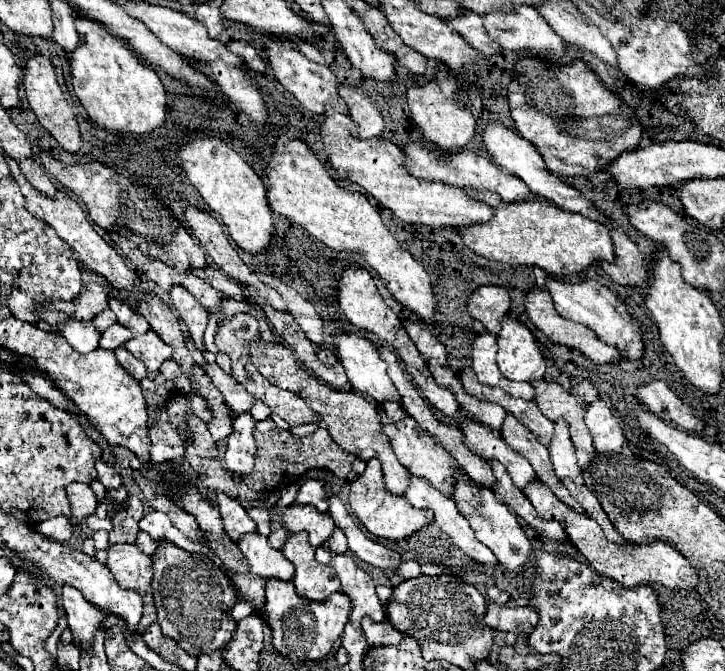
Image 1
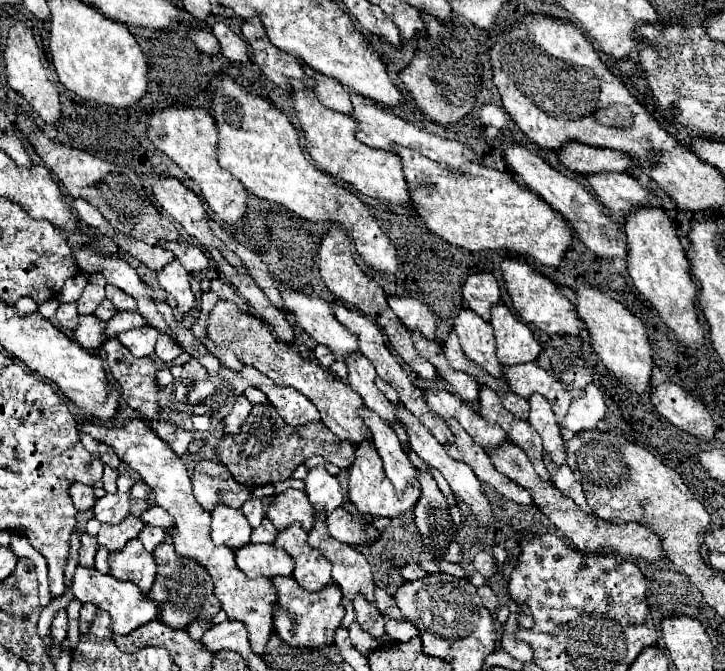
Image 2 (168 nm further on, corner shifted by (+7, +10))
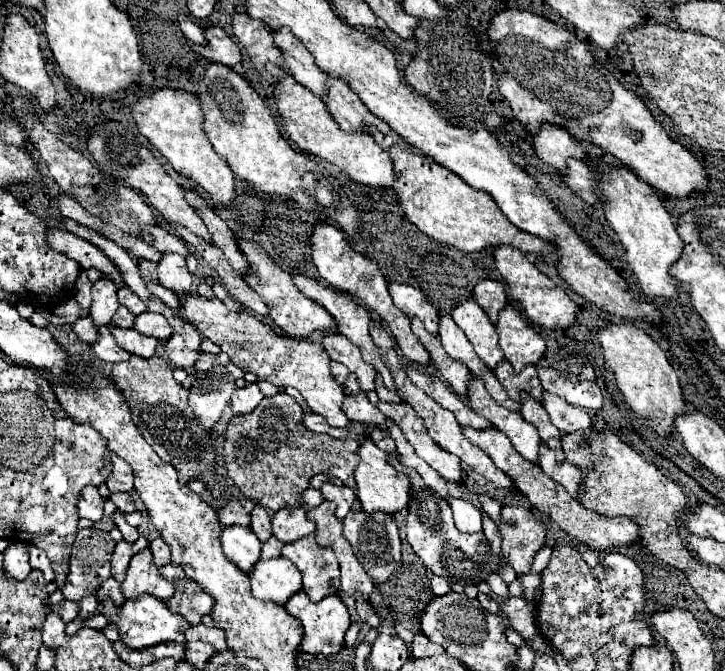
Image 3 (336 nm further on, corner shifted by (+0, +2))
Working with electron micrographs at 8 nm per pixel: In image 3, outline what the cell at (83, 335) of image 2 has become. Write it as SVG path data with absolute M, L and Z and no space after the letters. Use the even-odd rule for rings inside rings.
M99 326L97 330L99 330L99 340L97 340L95 344L91 344L91 352L93 352L99 360L103 360L103 362L113 362L113 364L115 364L115 362L123 362L123 360L127 360L127 358L131 356L129 352L125 352L125 350L121 350L121 348L117 346L117 342L115 342L109 326Z

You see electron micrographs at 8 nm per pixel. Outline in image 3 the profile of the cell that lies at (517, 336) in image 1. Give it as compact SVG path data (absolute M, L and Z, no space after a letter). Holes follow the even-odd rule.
M505 306L497 322L499 346L515 372L521 372L525 364L537 364L545 354L545 340L535 332L529 320L513 306Z

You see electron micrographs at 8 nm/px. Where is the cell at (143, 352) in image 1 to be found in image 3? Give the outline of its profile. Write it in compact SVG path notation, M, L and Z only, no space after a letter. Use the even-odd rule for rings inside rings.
M113 328L113 336L115 336L117 344L119 344L123 350L127 350L127 352L131 352L131 354L137 354L137 356L141 356L141 358L151 358L151 356L155 354L157 346L161 344L161 342L157 342L157 338L143 336L143 334L139 334L139 332L131 330L131 328L127 328L127 330L123 330L123 328Z

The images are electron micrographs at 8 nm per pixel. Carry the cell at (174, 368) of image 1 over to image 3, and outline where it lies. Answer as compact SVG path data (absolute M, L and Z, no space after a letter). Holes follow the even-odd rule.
M173 334L169 340L165 340L165 356L167 360L171 362L171 366L175 368L183 368L183 370L189 370L193 368L193 364L197 362L201 352L193 352L185 346L181 334Z

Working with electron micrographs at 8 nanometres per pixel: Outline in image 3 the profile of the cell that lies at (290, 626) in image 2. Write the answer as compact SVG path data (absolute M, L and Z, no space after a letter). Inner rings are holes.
M297 592L295 596L291 596L285 604L285 610L299 618L303 628L305 628L305 634L303 634L303 642L301 642L301 652L309 652L309 654L337 654L343 646L343 636L351 624L349 620L349 612L345 608L345 604L341 602L341 598L337 594L331 594L331 596L325 596L321 602L311 602L307 598L305 592Z

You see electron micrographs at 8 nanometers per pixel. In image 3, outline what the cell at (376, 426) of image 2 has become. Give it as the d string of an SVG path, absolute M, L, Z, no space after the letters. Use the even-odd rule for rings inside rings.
M363 392L347 396L347 400L345 400L345 404L343 404L343 410L345 410L345 414L347 414L353 422L373 424L373 426L377 426L379 430L383 430L385 434L389 434L387 424L385 424L385 416L379 412L377 406L373 406L373 404L369 402L369 398L367 398Z

